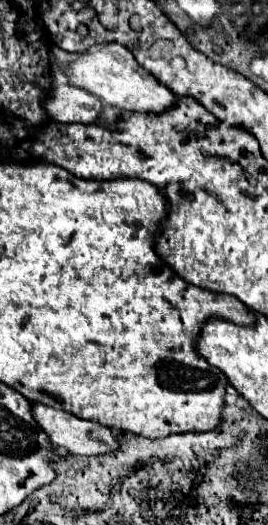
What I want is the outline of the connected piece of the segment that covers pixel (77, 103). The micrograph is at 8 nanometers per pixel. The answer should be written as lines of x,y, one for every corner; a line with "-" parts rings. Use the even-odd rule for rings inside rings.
53,84
51,90
53,92
51,102
47,102
47,114
51,114
53,122
91,124
97,120
103,106
99,98
69,84

